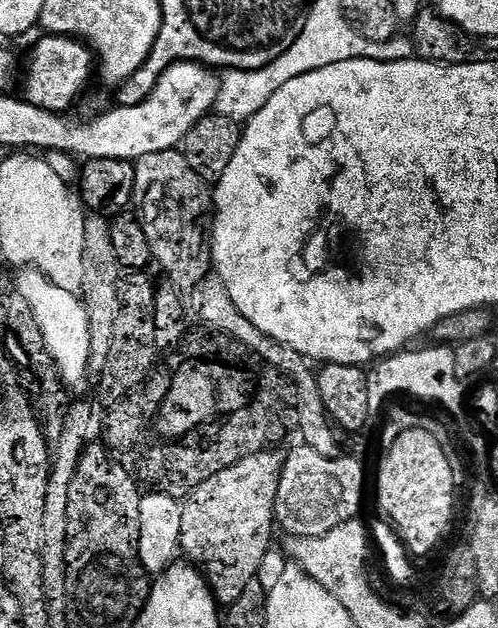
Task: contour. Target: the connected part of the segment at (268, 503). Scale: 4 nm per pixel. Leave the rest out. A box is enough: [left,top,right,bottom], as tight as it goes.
[180,449,282,608]

